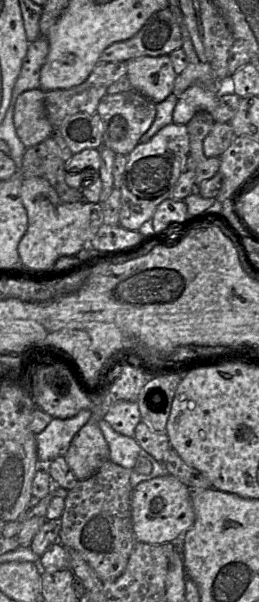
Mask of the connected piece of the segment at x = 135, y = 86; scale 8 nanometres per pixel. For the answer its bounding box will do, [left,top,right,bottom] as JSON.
[126,55,177,104]

